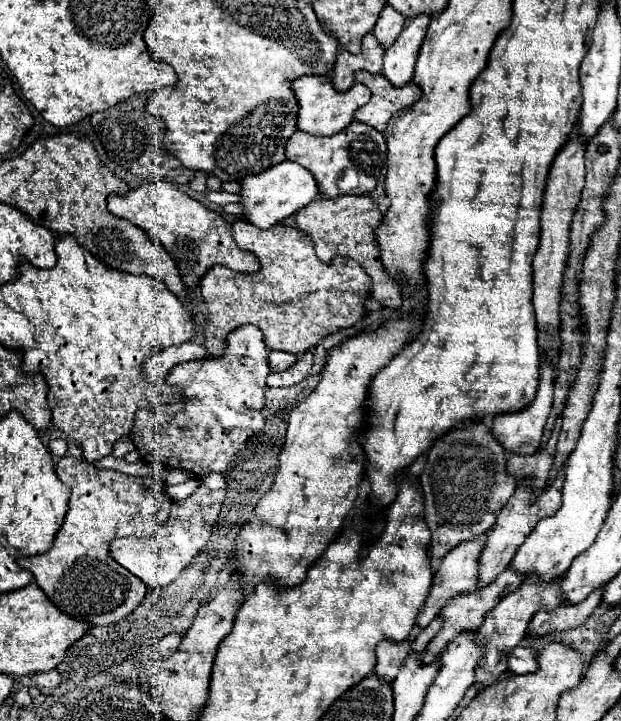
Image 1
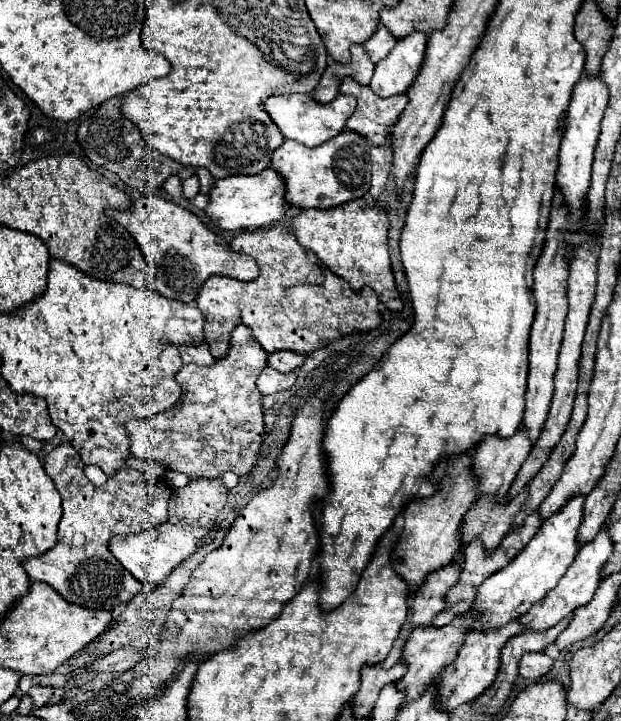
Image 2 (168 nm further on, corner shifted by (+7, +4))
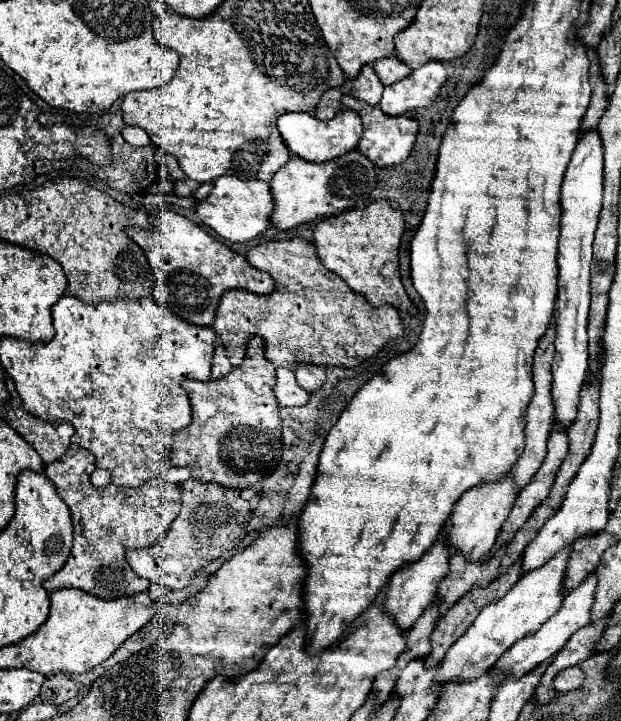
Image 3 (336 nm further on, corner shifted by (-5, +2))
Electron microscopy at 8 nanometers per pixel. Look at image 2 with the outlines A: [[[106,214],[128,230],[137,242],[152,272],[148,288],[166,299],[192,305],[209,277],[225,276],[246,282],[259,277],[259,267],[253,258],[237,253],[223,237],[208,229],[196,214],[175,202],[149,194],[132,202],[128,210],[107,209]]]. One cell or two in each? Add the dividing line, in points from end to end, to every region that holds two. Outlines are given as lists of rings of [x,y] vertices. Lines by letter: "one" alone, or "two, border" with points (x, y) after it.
A: one

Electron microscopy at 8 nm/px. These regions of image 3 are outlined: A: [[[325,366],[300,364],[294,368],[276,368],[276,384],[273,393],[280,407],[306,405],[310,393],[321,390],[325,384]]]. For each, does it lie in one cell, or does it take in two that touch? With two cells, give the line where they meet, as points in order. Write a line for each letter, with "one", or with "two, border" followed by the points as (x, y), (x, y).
A: two, border (293, 369), (296, 382), (309, 394)

